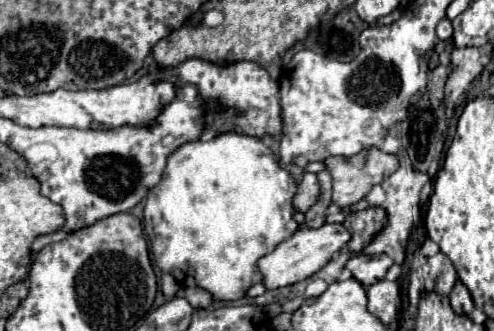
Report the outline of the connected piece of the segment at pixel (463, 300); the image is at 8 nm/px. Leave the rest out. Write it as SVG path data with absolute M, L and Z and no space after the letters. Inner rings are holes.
M457 281L449 293L449 299L451 299L451 307L455 309L455 313L461 313L461 315L471 315L471 311L475 309L473 305L473 299L471 299L471 293L469 289Z

